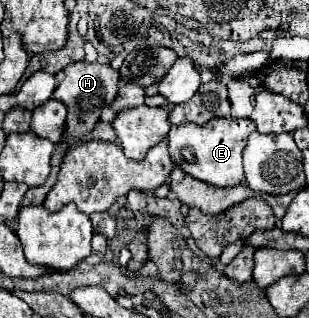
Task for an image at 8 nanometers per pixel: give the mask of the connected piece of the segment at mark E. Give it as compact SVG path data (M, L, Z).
M215 117L205 125L173 125L169 139L169 155L177 167L181 167L191 177L209 183L213 187L235 187L241 185L243 179L243 147L247 145L247 137L255 131L255 123L251 119L235 119L235 117Z

